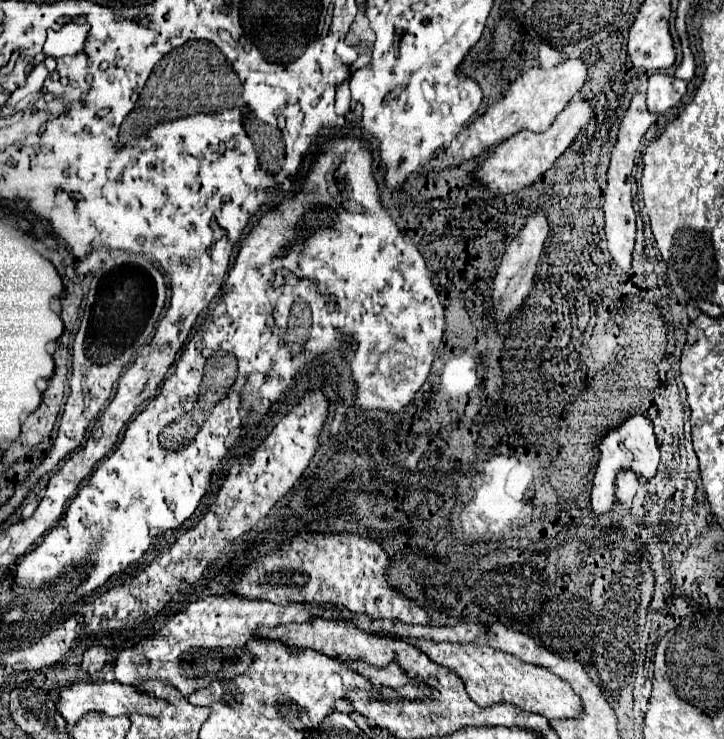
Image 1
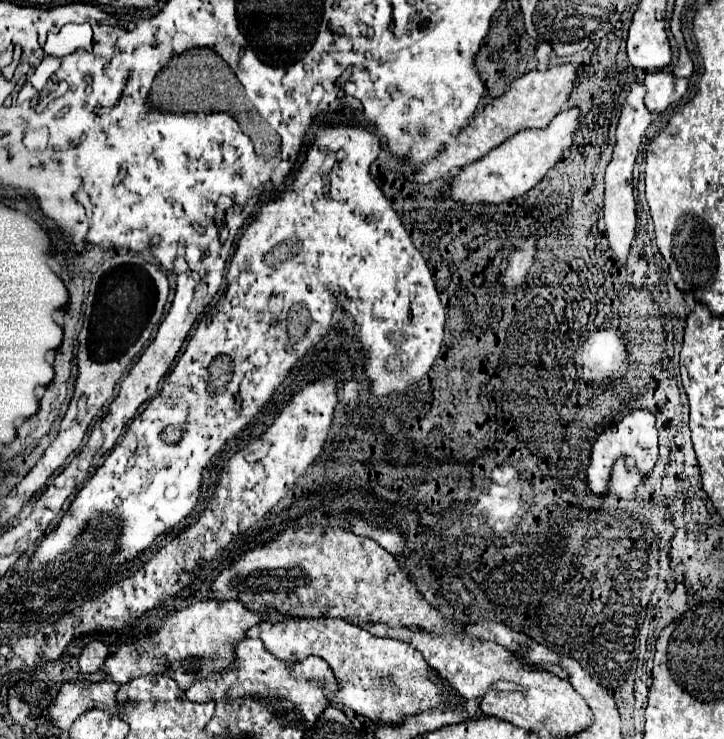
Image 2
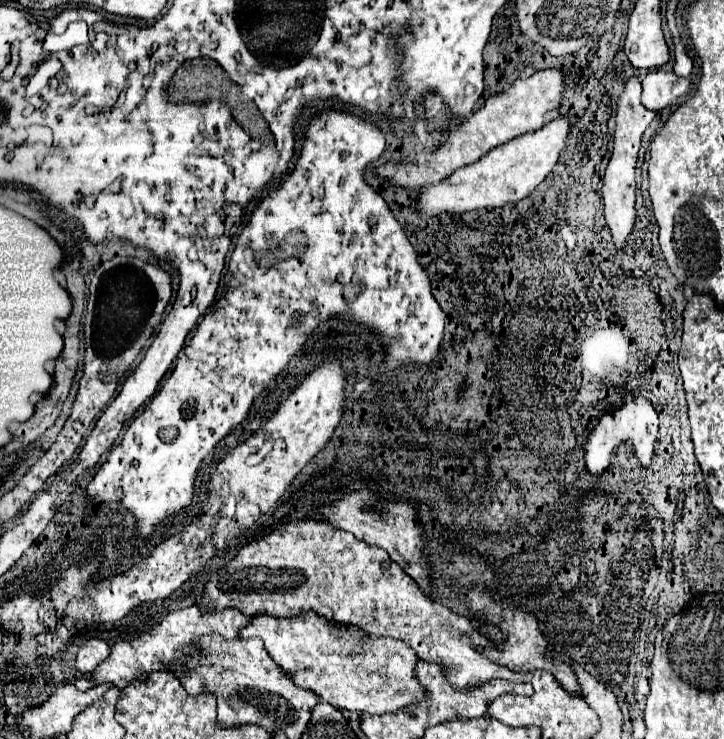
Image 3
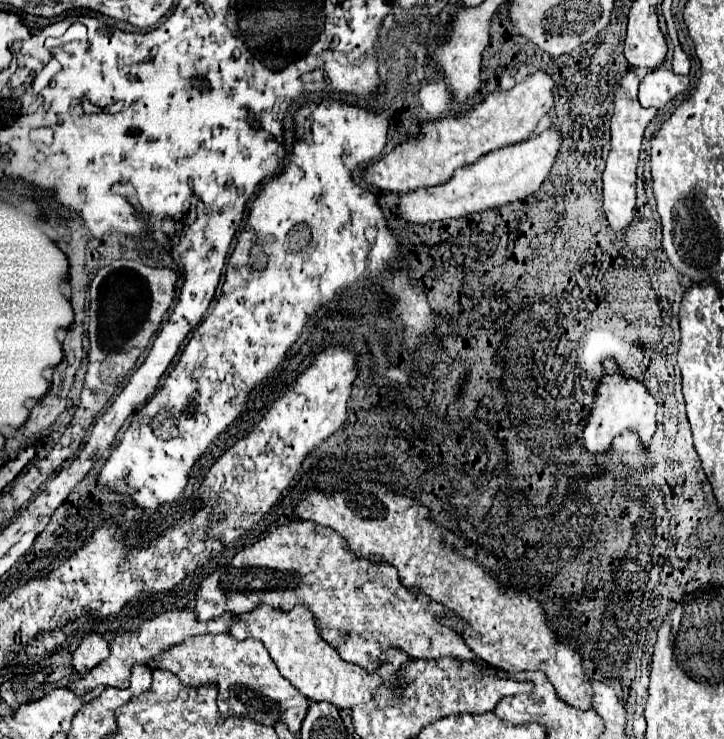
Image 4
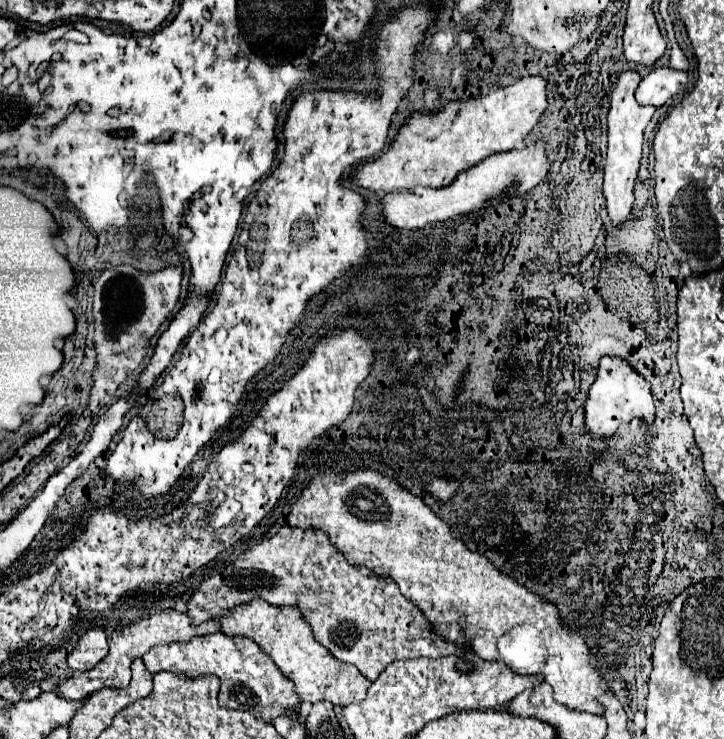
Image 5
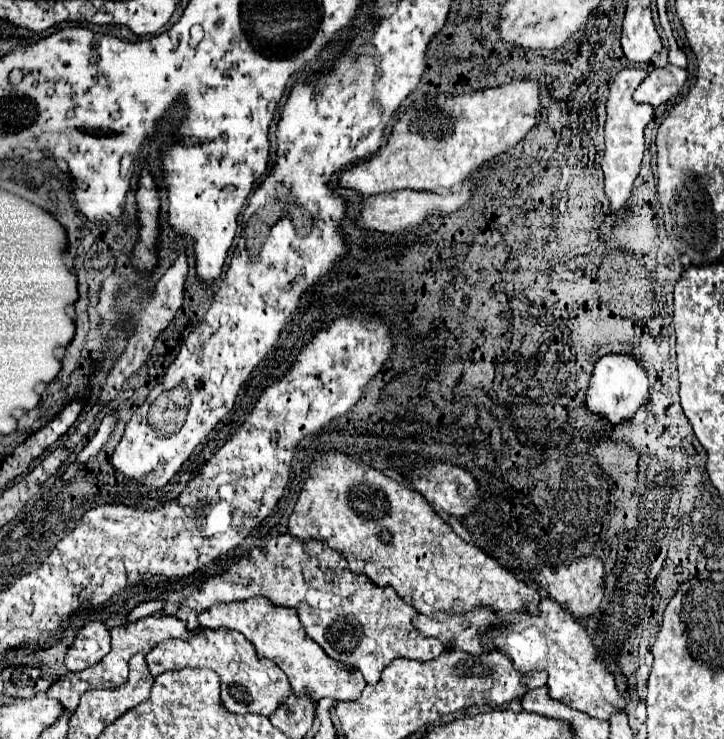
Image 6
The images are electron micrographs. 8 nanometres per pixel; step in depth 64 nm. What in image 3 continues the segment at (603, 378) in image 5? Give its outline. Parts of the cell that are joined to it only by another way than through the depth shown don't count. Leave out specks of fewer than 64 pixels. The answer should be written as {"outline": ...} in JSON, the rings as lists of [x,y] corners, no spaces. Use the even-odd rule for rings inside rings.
{"outline":[[[626,398],[624,406],[620,410],[614,410],[612,414],[604,414],[600,418],[600,422],[596,424],[596,428],[592,430],[592,434],[586,440],[586,470],[592,478],[600,480],[604,476],[604,472],[610,466],[610,460],[616,452],[618,446],[632,442],[634,446],[634,454],[640,460],[640,464],[644,468],[650,466],[650,460],[654,456],[654,448],[656,448],[656,434],[658,434],[658,414],[652,408],[652,404],[644,398]]]}

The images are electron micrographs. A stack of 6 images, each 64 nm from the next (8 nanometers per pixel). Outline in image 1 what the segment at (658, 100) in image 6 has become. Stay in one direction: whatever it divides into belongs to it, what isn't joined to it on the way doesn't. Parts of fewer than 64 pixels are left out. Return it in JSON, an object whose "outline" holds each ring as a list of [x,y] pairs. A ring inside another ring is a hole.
{"outline":[[[654,72],[648,78],[648,110],[654,114],[664,114],[666,110],[674,108],[682,96],[686,94],[686,82],[674,76]]]}

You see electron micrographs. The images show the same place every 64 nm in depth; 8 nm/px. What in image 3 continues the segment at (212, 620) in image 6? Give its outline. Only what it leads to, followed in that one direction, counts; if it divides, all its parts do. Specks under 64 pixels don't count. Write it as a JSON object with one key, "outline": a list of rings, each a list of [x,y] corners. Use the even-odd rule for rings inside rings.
{"outline":[[[304,612],[296,618],[274,618],[268,614],[254,616],[254,620],[240,632],[242,638],[258,636],[264,640],[264,646],[272,660],[282,666],[282,670],[292,676],[292,680],[300,688],[308,688],[320,696],[320,700],[336,706],[346,708],[362,714],[392,714],[400,712],[406,706],[418,704],[420,700],[428,698],[428,692],[422,688],[420,680],[416,680],[416,664],[418,656],[404,644],[402,640],[394,638],[378,638],[378,636],[362,636],[362,632],[356,632],[356,628],[344,628],[338,624],[332,624],[332,620],[324,620],[324,616],[318,616],[314,612]]]}

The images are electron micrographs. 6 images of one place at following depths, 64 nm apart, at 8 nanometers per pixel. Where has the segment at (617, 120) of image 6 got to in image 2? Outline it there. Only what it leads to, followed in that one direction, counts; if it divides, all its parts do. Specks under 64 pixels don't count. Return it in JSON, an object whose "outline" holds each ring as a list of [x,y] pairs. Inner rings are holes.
{"outline":[[[634,84],[628,98],[626,98],[624,108],[622,108],[620,120],[618,120],[614,154],[612,154],[612,160],[610,160],[610,164],[606,168],[606,176],[604,176],[606,196],[604,196],[602,210],[604,210],[604,222],[606,222],[606,236],[608,236],[612,252],[616,254],[618,262],[622,262],[622,264],[626,264],[630,244],[632,244],[634,232],[636,232],[636,200],[634,200],[634,186],[632,186],[632,170],[634,170],[634,162],[636,162],[642,134],[652,124],[654,118],[656,118],[656,114],[648,112],[648,108],[644,106],[644,88],[640,84]]]}

